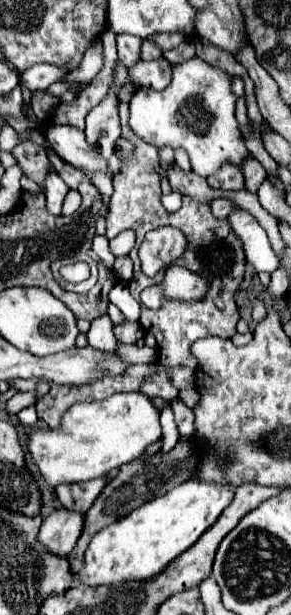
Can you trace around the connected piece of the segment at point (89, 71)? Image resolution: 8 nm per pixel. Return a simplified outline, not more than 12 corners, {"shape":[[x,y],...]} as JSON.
{"shape":[[101,41],[85,51],[85,59],[77,71],[61,81],[89,83],[103,65]]}

